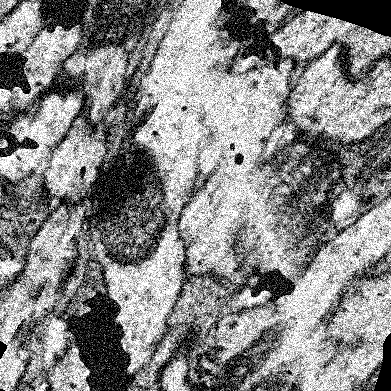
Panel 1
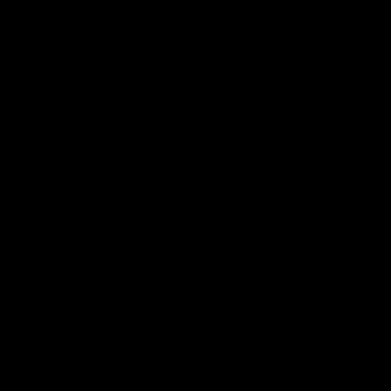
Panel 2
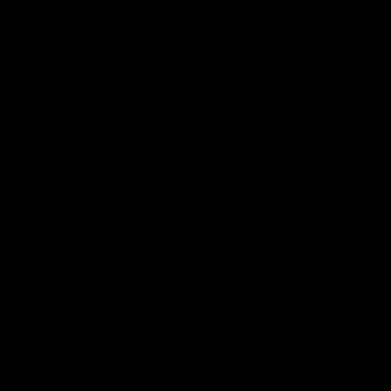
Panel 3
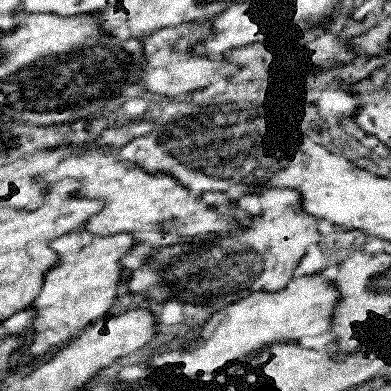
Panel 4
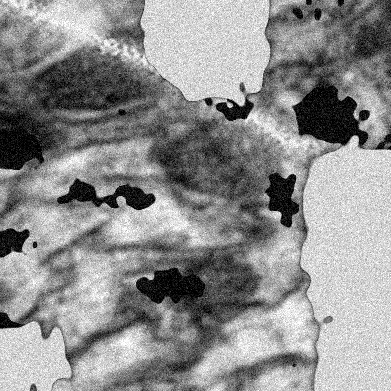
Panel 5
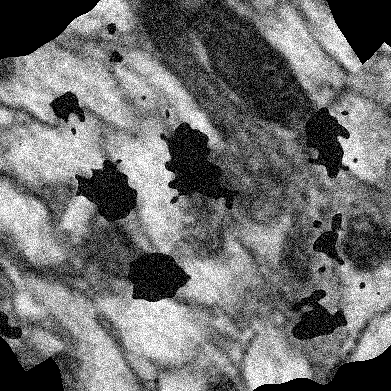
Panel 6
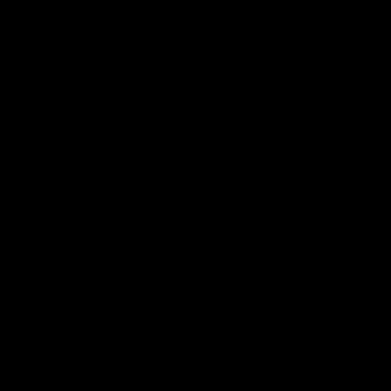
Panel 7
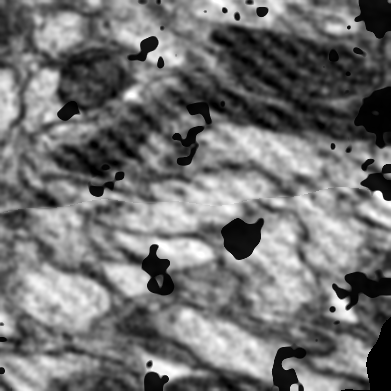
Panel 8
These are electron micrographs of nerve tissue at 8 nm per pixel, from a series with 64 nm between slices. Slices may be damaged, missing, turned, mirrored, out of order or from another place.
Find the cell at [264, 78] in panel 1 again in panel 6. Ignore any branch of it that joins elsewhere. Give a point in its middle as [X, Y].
[148, 166]

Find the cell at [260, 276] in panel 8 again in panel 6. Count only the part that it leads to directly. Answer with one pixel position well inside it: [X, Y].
[38, 157]

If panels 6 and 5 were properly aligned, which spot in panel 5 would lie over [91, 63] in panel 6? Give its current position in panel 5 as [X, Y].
[37, 213]

